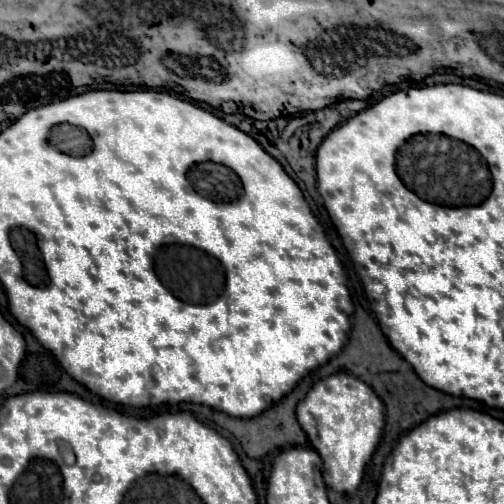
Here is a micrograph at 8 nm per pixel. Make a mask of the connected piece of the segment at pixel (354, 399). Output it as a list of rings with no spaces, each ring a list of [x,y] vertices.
[[[342,372],[330,376],[326,382],[314,384],[298,404],[296,416],[312,448],[320,452],[326,486],[342,494],[354,494],[384,428],[384,406],[380,398],[362,380]]]

